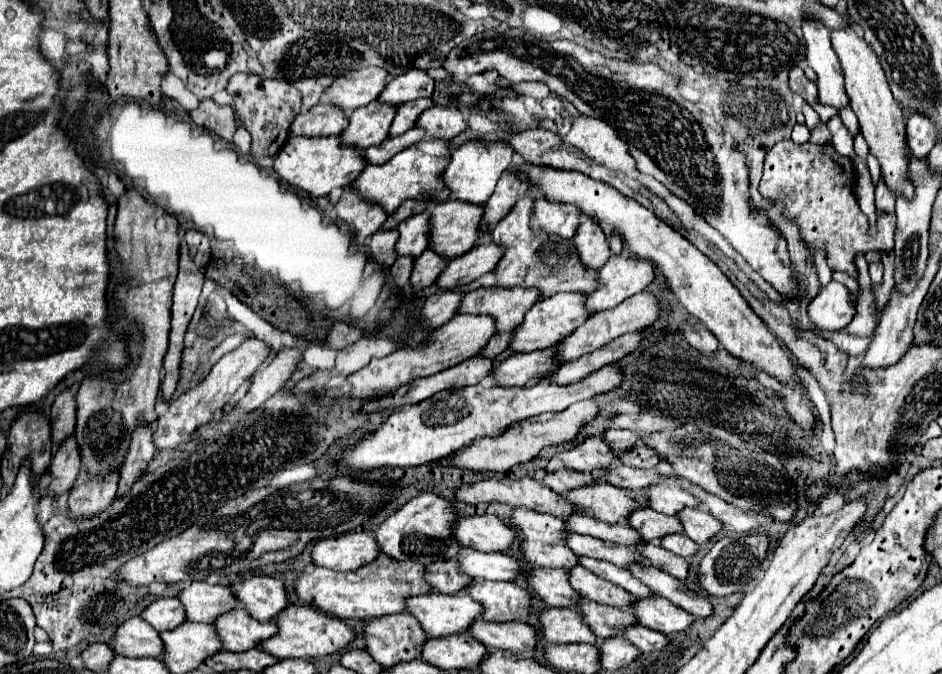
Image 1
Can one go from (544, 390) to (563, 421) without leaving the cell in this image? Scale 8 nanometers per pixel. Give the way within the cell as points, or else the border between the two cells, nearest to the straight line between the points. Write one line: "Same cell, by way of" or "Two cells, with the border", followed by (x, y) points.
Two cells, with the border (480, 438), (501, 436), (508, 428), (524, 420), (529, 420), (545, 413), (563, 412), (576, 402), (590, 398), (594, 399)

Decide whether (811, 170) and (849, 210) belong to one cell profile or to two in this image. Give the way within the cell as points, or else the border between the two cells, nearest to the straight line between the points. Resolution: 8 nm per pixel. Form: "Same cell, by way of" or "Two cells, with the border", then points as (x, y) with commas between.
Same cell, by way of (825, 189)

